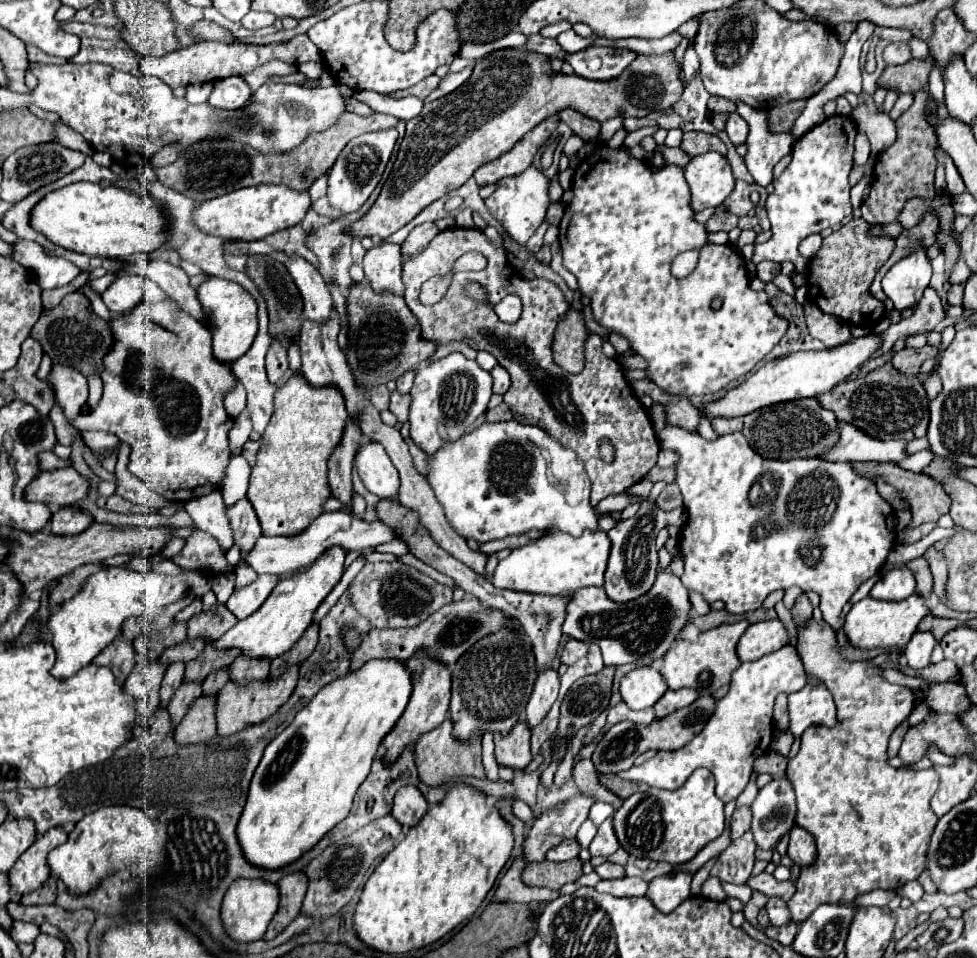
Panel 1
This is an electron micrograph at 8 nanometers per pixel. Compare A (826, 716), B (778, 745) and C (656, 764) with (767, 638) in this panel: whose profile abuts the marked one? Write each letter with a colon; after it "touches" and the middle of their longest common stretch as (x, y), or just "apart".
A: apart
B: apart
C: touches (765, 654)

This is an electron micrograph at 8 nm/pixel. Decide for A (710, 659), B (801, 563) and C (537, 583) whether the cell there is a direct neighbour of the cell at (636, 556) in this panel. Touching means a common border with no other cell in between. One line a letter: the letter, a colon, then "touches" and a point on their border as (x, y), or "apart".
A: apart
B: touches (686, 520)
C: touches (608, 558)

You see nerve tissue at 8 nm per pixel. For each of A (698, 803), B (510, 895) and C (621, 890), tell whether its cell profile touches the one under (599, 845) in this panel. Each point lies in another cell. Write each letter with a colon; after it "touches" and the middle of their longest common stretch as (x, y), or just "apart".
A: touches (615, 832)
B: apart
C: apart

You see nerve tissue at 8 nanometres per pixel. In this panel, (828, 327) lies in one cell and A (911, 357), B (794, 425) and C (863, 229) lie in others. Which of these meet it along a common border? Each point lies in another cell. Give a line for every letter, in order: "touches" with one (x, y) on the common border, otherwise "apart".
A: apart
B: apart
C: touches (829, 313)

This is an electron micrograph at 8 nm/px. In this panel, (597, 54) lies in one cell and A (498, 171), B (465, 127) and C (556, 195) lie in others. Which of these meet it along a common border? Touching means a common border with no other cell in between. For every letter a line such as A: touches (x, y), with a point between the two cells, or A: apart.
A: apart
B: touches (606, 80)
C: apart

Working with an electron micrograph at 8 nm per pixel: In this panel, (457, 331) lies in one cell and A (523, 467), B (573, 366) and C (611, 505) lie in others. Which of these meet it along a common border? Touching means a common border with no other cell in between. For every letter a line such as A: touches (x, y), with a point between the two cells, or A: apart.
A: touches (588, 483)
B: touches (552, 352)
C: touches (611, 495)

